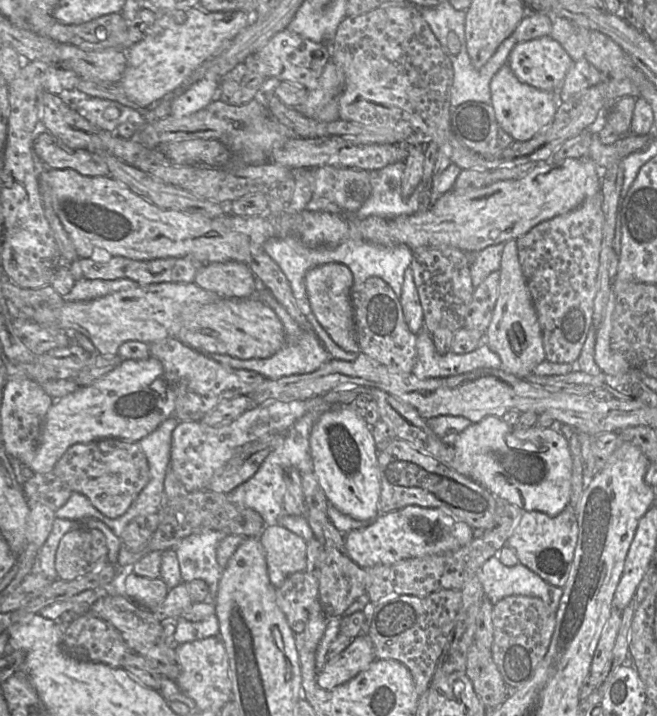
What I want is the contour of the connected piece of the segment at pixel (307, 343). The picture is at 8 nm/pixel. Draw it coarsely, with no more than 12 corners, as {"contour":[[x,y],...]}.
{"contour":[[268,289],[259,300],[280,319],[284,346],[271,357],[210,358],[266,379],[311,373],[332,359]]}

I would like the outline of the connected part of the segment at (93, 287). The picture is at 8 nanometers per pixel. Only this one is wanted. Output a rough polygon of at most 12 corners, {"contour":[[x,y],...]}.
{"contour":[[81,279],[65,302],[90,301],[133,289],[135,281]]}

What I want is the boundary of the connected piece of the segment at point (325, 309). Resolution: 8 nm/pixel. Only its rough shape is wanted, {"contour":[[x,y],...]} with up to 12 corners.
{"contour":[[341,263],[305,275],[311,310],[343,350],[360,353]]}

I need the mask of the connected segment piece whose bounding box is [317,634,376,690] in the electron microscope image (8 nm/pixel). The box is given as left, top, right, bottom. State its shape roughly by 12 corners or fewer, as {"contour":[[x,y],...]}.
{"contour":[[360,635],[318,672],[325,690],[341,686],[375,659]]}

